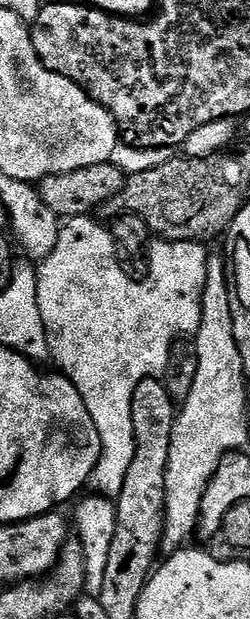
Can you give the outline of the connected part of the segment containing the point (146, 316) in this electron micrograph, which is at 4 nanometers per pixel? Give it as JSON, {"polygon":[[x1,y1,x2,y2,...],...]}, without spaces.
{"polygon":[[92,215,67,218,54,251,39,262,36,269,38,311,42,311,48,351,51,360,56,360,55,368,70,378,74,387,78,387,78,395,82,395,86,411,90,411,90,419,94,419,94,427,98,427,100,458,92,472,91,488,96,488,93,490,99,496,116,499,126,483,126,471,130,471,136,450,132,418,134,387,138,387,142,379,159,378,164,374,172,346,178,338,199,331,202,291,206,287,206,263,210,253,198,241,153,240,147,250,148,278,145,281,131,281,116,258,118,242,113,230,99,225,96,219]]}

